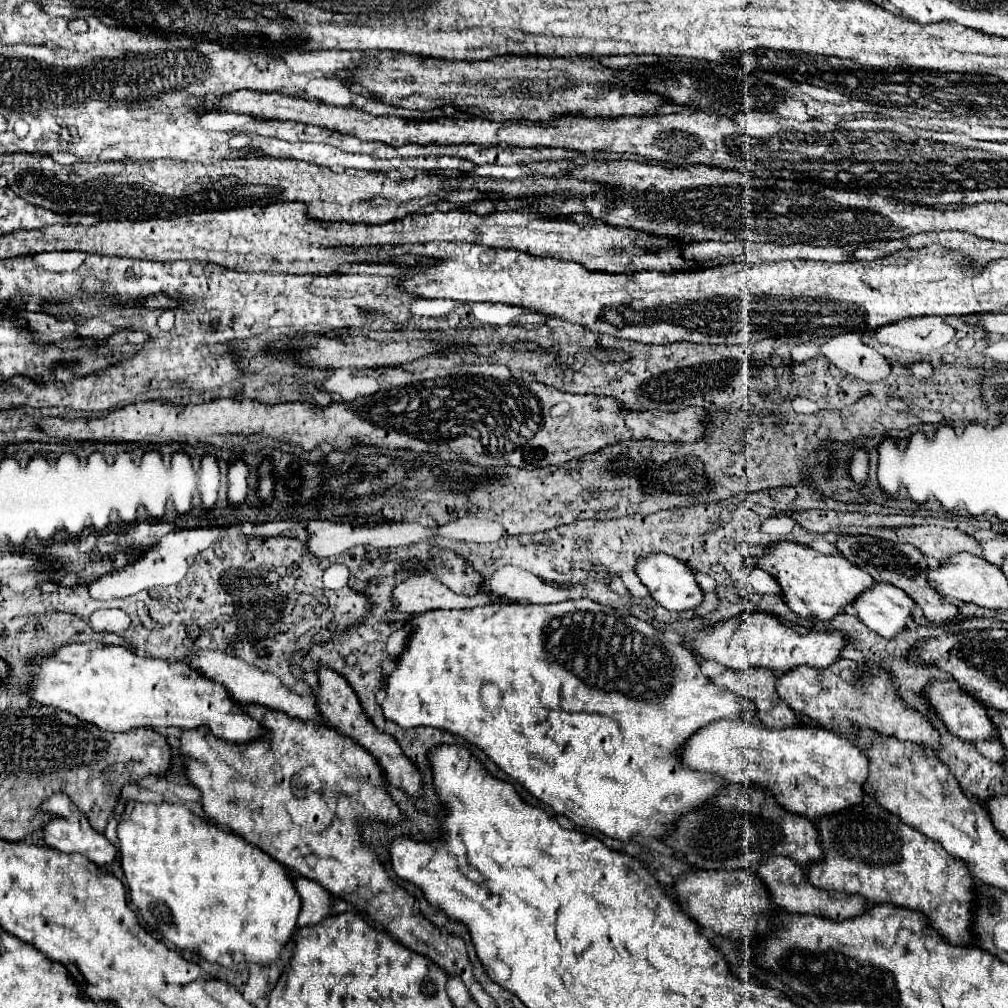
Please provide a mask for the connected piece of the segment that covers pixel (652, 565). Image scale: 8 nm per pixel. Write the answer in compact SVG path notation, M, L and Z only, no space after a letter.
M656 553L656 555L650 555L646 559L640 559L638 565L636 565L636 573L638 573L640 581L652 593L652 597L656 599L656 603L662 605L668 611L680 613L680 611L696 609L704 601L704 591L700 589L696 577L694 577L694 571L686 563L682 563L682 561L678 561L678 559L670 557L670 555Z

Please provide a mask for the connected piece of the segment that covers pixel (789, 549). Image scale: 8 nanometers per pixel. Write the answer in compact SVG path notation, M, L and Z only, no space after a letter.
M790 541L772 543L768 553L760 557L758 567L776 577L776 581L782 585L786 605L796 615L806 619L814 617L826 623L832 621L838 613L844 613L848 605L852 605L864 591L872 589L876 583L868 573L864 573L844 557L822 555L810 547Z

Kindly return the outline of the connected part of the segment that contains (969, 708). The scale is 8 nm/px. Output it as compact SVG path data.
M950 677L944 679L944 681L938 681L938 683L930 685L928 689L924 689L924 695L930 699L930 703L934 705L934 711L938 713L938 717L944 721L944 725L946 725L946 727L950 729L950 733L954 733L956 737L966 739L966 741L980 741L980 739L996 741L996 739L998 739L998 729L996 729L996 725L990 721L984 703L978 701L978 699L974 699L972 695L964 693L964 691L958 687L958 681L950 679Z

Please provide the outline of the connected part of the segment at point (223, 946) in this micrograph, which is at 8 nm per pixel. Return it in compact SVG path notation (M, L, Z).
M134 803L130 817L118 823L120 859L128 877L130 901L138 907L150 931L178 949L192 949L208 963L247 972L250 965L270 967L296 931L300 895L284 865L210 821L200 819L184 805Z

